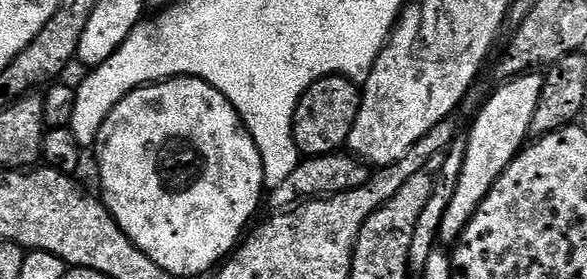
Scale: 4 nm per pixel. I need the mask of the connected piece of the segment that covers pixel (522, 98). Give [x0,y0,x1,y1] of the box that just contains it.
[442,73,541,244]

